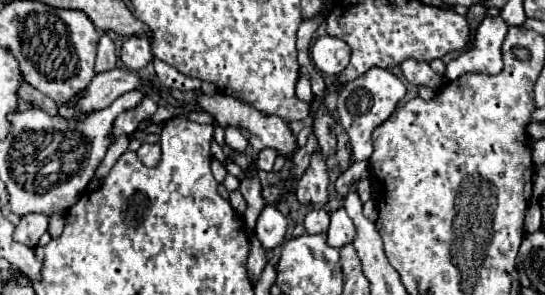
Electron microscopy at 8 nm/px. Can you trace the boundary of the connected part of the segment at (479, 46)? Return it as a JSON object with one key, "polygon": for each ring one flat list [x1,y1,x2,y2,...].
{"polygon":[[485,17,479,25,473,47,469,45,461,57,447,65,447,77,451,81,465,73,487,73,497,75,503,69,501,45,507,35,507,23,501,17]]}

